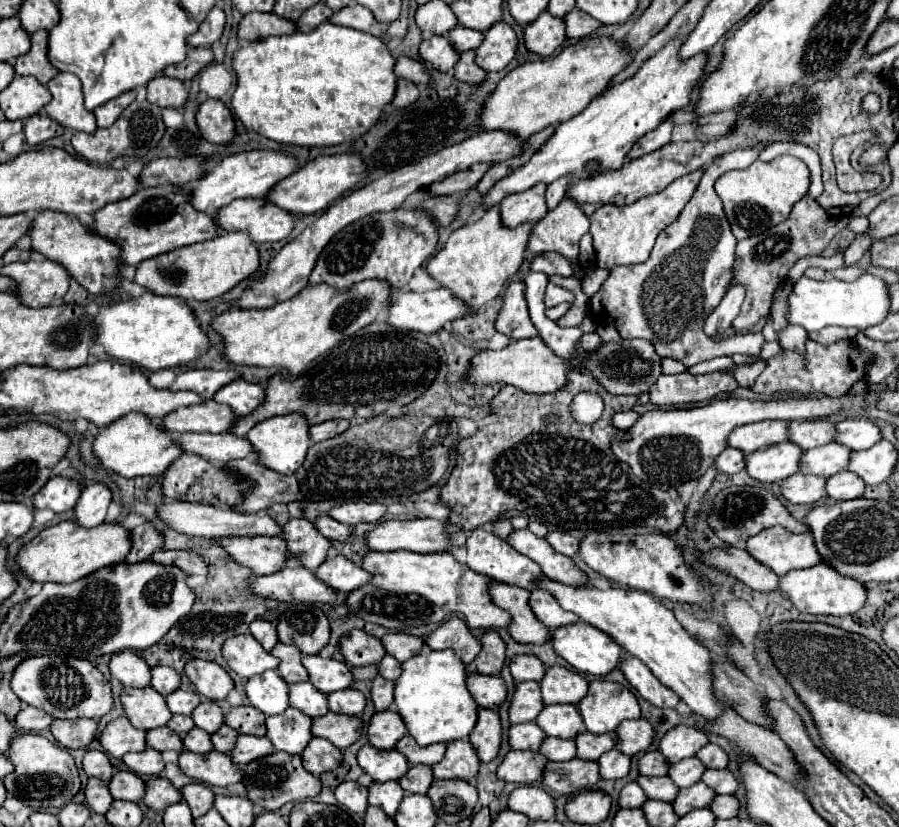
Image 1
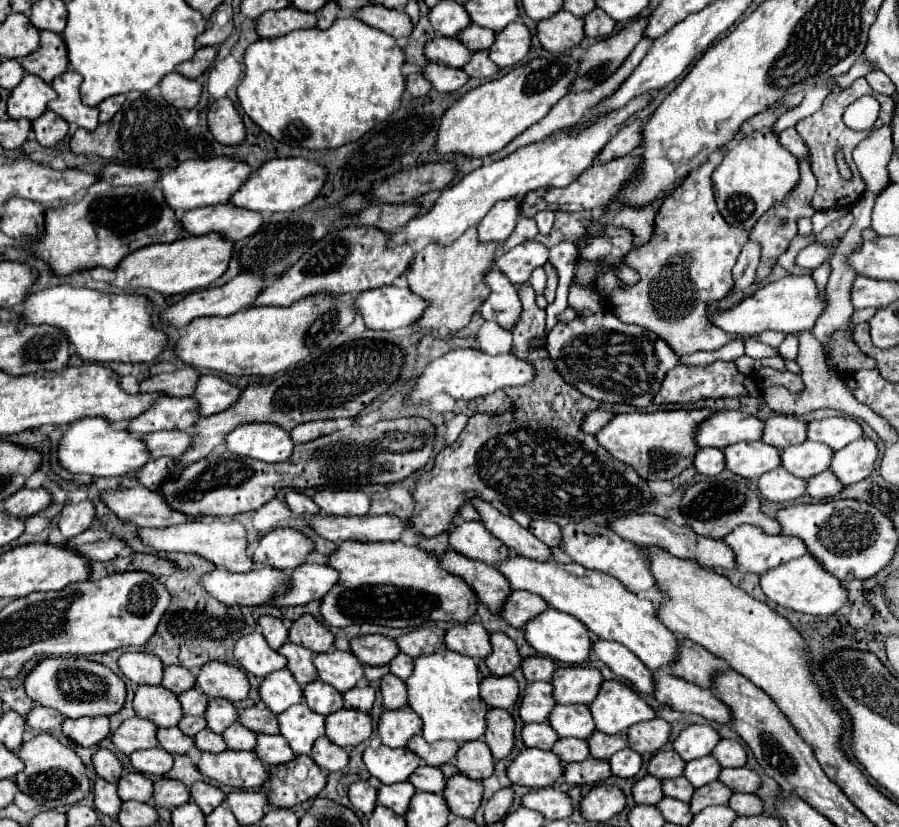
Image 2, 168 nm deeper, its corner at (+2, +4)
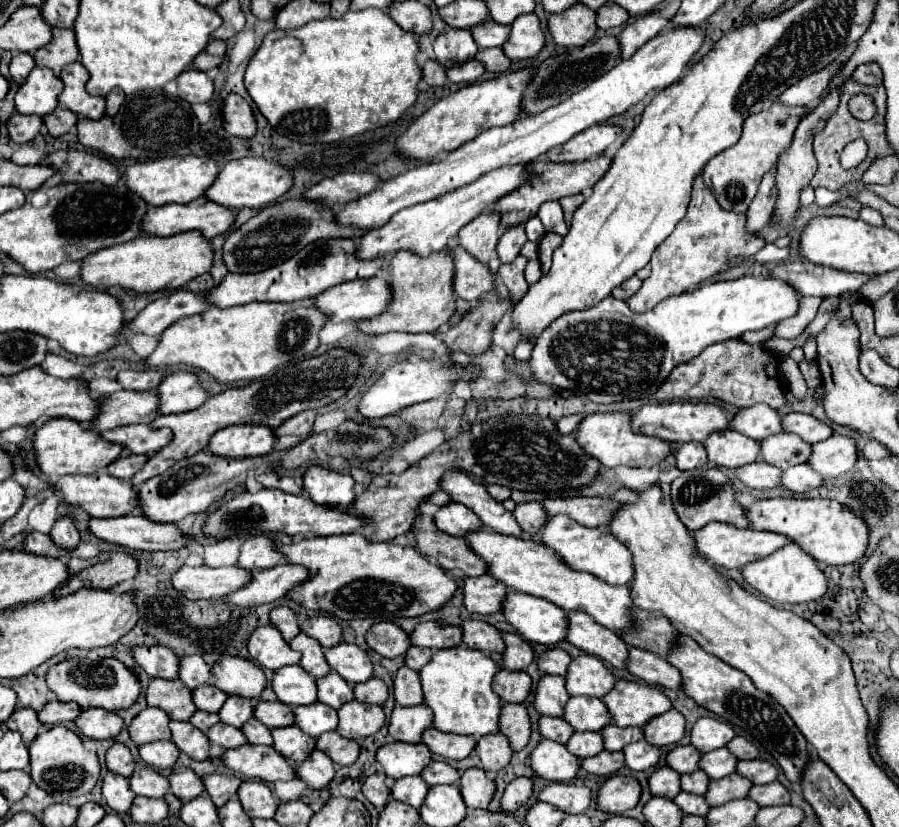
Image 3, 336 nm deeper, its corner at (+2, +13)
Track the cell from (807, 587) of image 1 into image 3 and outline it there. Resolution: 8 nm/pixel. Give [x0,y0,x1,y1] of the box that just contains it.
[742,543,828,603]

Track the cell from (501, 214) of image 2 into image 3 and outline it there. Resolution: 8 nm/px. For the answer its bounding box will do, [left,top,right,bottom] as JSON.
[458,211,502,263]

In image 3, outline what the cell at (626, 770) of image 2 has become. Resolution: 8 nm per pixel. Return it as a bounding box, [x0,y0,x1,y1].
[622,739,660,771]

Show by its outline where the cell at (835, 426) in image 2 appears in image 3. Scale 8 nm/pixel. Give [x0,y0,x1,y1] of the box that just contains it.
[784,413,832,443]

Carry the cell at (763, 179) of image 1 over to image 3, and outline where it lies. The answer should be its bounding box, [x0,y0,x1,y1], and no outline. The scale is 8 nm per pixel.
[702,105,804,213]

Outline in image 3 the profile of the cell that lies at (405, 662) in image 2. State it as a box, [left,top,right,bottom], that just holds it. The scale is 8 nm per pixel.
[404,645,432,671]

